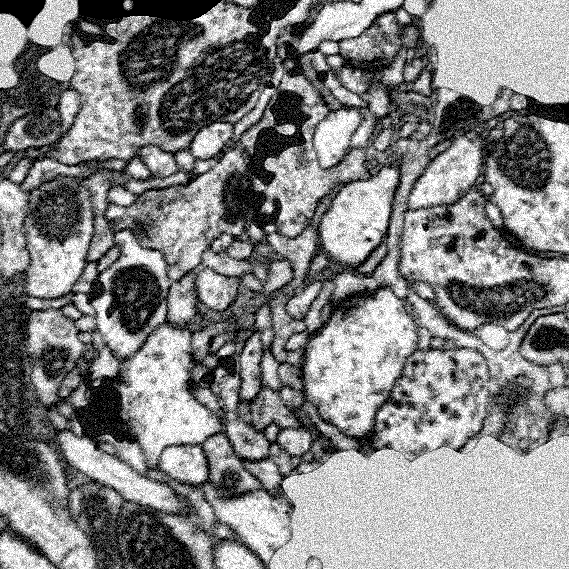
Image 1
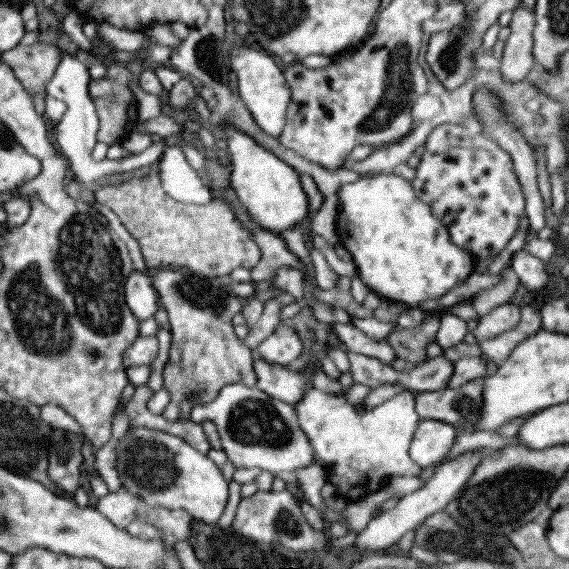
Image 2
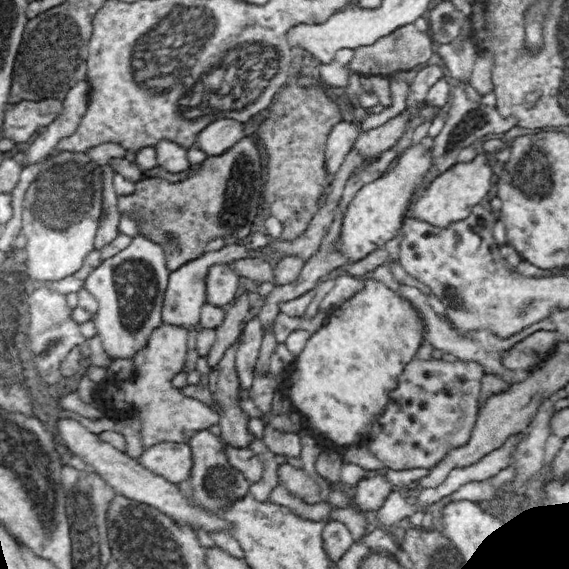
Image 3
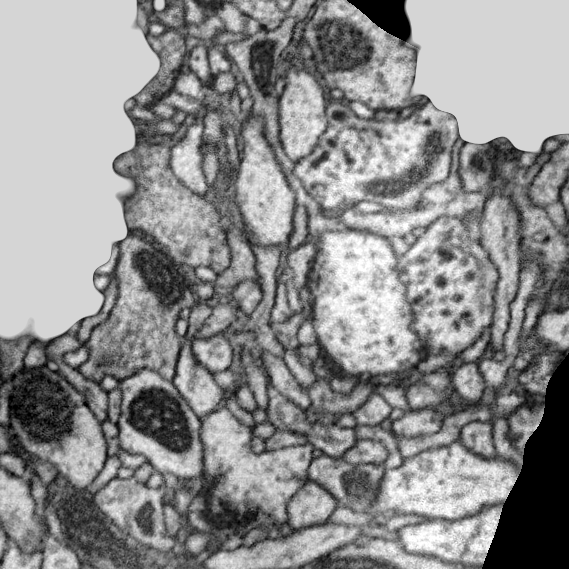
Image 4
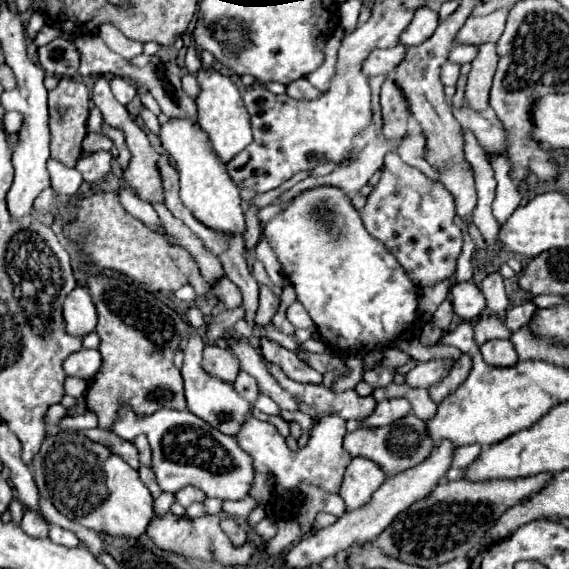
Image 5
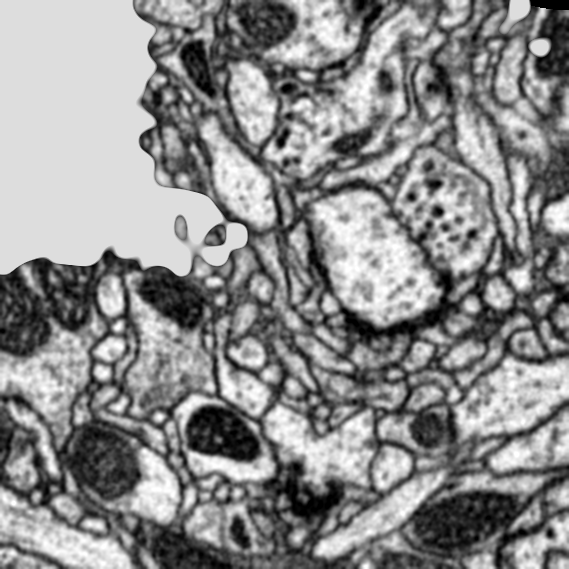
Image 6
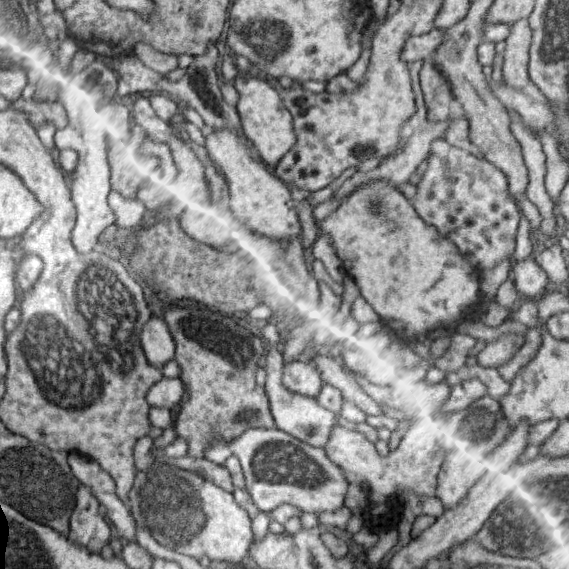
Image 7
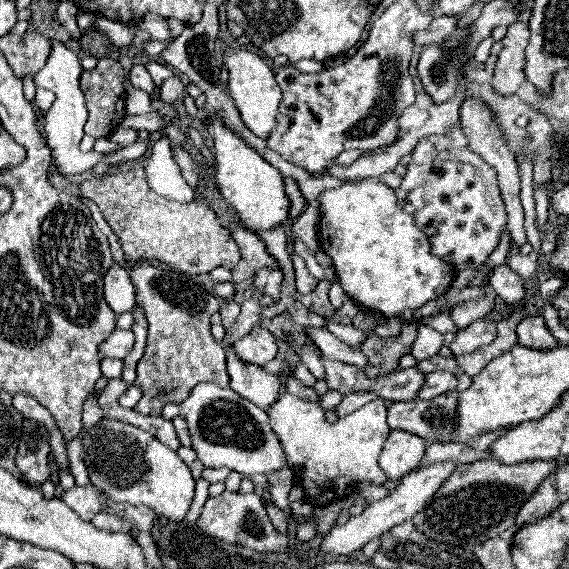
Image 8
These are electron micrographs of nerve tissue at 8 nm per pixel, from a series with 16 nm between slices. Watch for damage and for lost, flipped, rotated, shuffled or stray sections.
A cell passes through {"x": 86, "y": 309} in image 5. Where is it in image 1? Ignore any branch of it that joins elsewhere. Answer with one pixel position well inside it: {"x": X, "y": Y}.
{"x": 208, "y": 142}

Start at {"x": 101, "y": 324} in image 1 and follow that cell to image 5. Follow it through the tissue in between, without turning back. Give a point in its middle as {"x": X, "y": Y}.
{"x": 186, "y": 451}

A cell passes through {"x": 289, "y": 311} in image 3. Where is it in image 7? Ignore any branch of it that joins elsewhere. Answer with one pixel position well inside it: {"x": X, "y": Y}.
{"x": 332, "y": 304}

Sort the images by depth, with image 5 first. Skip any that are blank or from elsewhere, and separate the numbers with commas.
5, 7, 3, 6, 4, 8, 2, 1

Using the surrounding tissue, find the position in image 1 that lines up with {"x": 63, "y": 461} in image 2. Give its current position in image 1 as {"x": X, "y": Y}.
{"x": 29, "y": 130}

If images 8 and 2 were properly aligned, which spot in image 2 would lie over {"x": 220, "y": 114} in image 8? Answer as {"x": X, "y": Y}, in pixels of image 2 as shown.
{"x": 232, "y": 115}

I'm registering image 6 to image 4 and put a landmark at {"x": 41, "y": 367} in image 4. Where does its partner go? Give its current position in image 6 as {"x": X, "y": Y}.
{"x": 90, "y": 425}

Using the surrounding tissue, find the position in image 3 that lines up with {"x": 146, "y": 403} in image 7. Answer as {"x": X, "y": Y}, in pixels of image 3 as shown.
{"x": 157, "y": 142}

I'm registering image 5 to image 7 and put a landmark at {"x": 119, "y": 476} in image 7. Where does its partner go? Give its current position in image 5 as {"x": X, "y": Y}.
{"x": 27, "y": 441}

